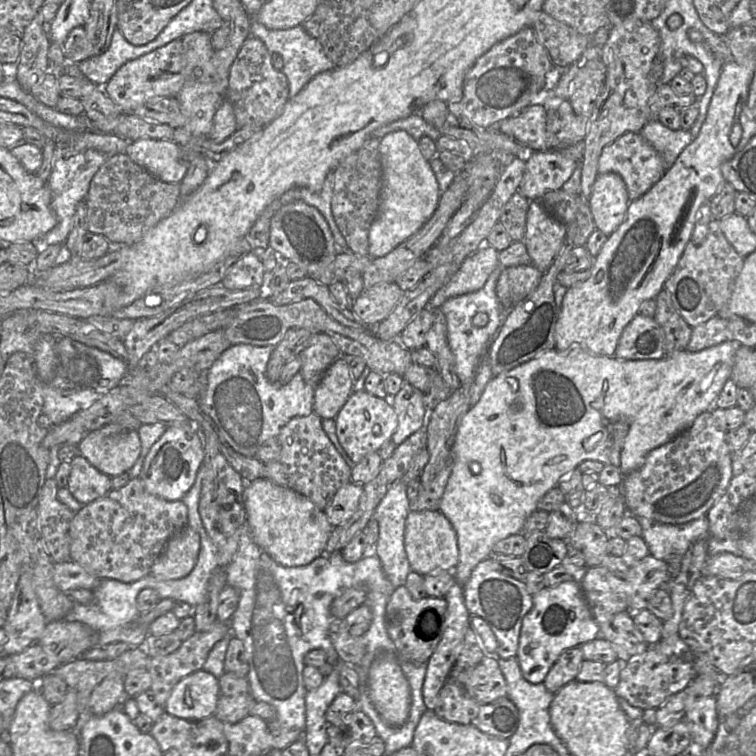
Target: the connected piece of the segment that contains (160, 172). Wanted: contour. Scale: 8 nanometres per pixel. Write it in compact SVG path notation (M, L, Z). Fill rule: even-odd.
M140 139L130 142L125 154L166 183L181 183L188 171L183 152L173 140Z

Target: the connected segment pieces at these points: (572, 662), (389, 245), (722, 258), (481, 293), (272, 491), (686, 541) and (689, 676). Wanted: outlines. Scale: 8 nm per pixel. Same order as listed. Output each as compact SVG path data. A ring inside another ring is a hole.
M575 646L562 652L543 681L545 687L553 694L558 692L576 678L583 660L581 646Z
M398 130L380 139L382 188L379 208L368 233L368 256L372 259L387 255L415 234L434 214L440 190L435 174L416 141L406 131Z
M712 218L706 238L700 244L689 241L685 246L676 268L664 283L664 290L678 313L694 328L717 315L726 305L743 264L744 258L726 239L719 220Z
M523 240L513 242L509 247L499 252L499 265L489 275L485 285L474 292L447 299L439 310L444 314L447 324L447 338L454 356L455 371L461 386L469 387L470 407L480 399L493 373L489 363L489 347L498 333L505 317L496 294L496 284L503 269L516 265L533 265ZM477 313L485 313L488 322L483 327L472 324L472 318Z
M269 479L246 482L243 490L246 527L254 542L286 567L304 566L323 555L333 526L323 510L306 496Z
M706 515L698 519L692 520L684 524L663 524L653 522L644 517L636 517L642 528L642 538L647 544L649 554L653 557L665 561L670 568L670 579L676 576L679 571L680 563L683 555L691 546L694 538L698 540L708 540L711 537L713 540L725 542L726 540L716 539L709 534L709 522Z
M678 634L668 638L661 638L654 644L648 644L645 652L632 657L626 662L620 672L620 679L613 689L616 696L625 699L630 705L643 710L657 709L666 702L670 696L683 690L695 678L697 672L694 667L694 654L689 646L682 641Z

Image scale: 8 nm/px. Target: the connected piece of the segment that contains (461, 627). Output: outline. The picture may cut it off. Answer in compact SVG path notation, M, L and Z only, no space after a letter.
M455 583L447 592L444 599L447 602L445 630L440 642L427 662L427 671L422 688L425 706L428 710L433 711L437 704L439 693L460 654L465 633L471 627L471 614L464 602L463 587Z

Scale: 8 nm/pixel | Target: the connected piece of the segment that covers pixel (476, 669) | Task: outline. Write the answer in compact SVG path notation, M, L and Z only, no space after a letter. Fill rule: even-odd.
M484 656L472 669L460 672L457 680L469 696L480 704L489 704L508 694L507 682L498 661L491 656Z

